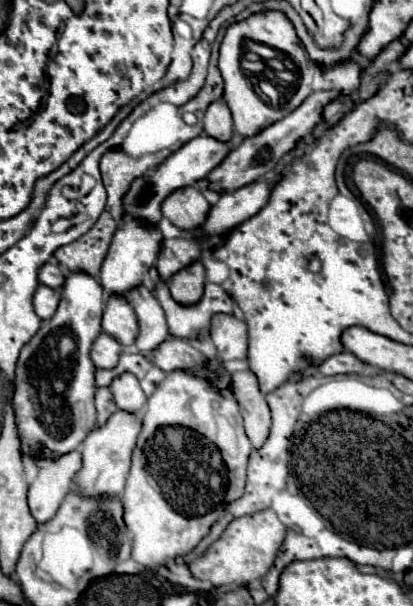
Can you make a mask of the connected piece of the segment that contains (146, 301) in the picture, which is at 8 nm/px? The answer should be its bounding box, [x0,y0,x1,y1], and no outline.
[126,284,170,354]

